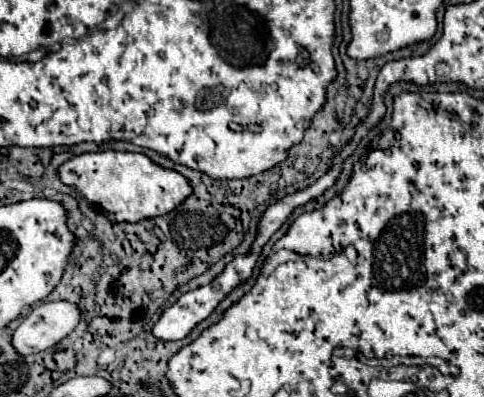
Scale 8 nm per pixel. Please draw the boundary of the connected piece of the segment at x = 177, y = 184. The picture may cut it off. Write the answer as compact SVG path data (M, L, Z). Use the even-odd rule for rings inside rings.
M83 153L65 161L57 173L65 185L75 187L83 199L99 207L113 223L137 223L141 219L165 215L191 193L191 187L183 175L161 169L141 153Z

